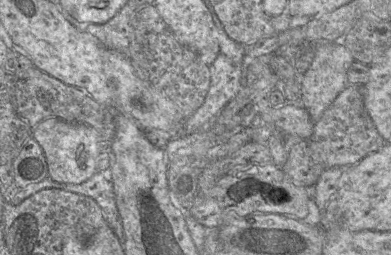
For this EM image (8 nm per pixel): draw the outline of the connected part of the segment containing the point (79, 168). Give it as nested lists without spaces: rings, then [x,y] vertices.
[[[51,117],[33,128],[32,137],[43,149],[48,164],[48,177],[53,181],[81,184],[98,171],[99,134],[94,128],[83,123],[69,123]]]

